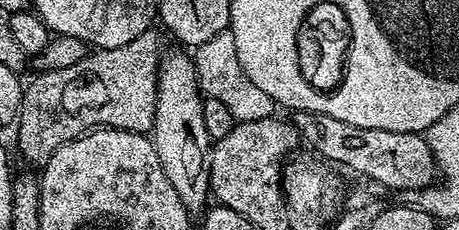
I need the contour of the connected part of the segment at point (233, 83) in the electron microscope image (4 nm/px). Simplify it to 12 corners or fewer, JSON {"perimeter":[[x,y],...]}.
{"perimeter":[[230,31],[195,46],[201,94],[236,122],[266,119],[276,101],[238,63]]}

